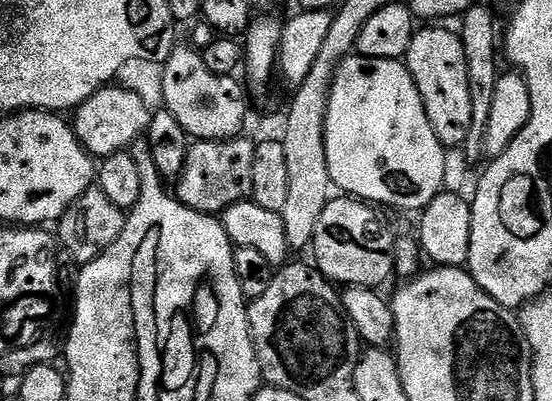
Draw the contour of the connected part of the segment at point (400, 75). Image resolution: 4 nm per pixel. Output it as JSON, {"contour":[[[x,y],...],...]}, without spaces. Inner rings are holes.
{"contour":[[[353,54],[346,58],[338,67],[334,75],[330,100],[328,101],[328,113],[326,114],[326,152],[328,153],[328,173],[330,182],[339,192],[355,199],[361,199],[371,205],[383,203],[386,207],[399,207],[402,211],[414,211],[420,213],[433,201],[437,195],[441,195],[444,188],[444,161],[447,148],[443,147],[436,133],[432,133],[432,125],[428,125],[428,113],[424,113],[424,105],[420,101],[420,89],[416,89],[416,81],[412,81],[412,73],[406,68],[405,62],[397,59],[373,59],[360,54]]]}

